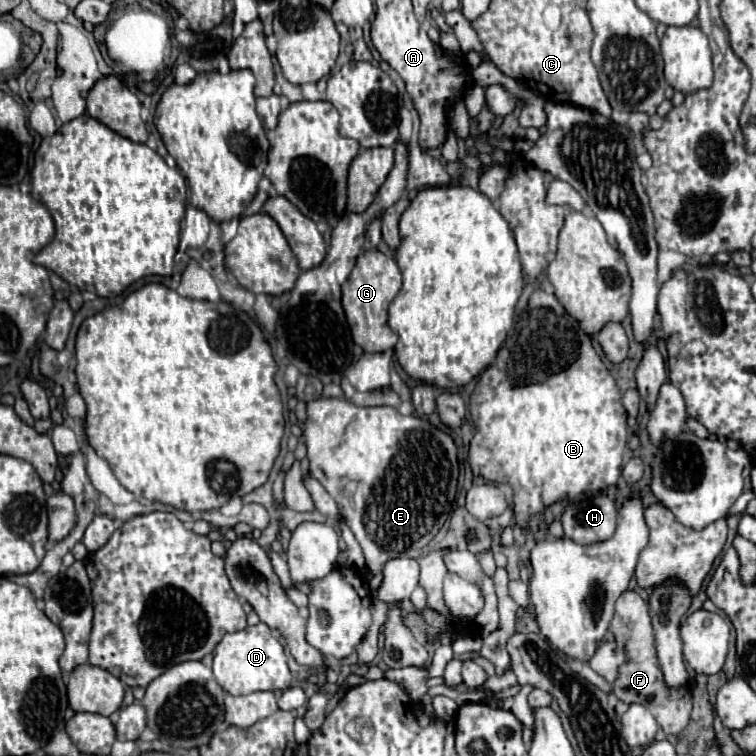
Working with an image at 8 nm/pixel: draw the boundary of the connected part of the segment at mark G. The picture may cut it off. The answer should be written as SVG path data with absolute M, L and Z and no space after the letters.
M365 251L357 257L357 263L343 285L343 309L353 335L353 341L367 353L389 351L397 343L397 335L387 325L387 307L401 291L401 271L393 257L381 251Z

